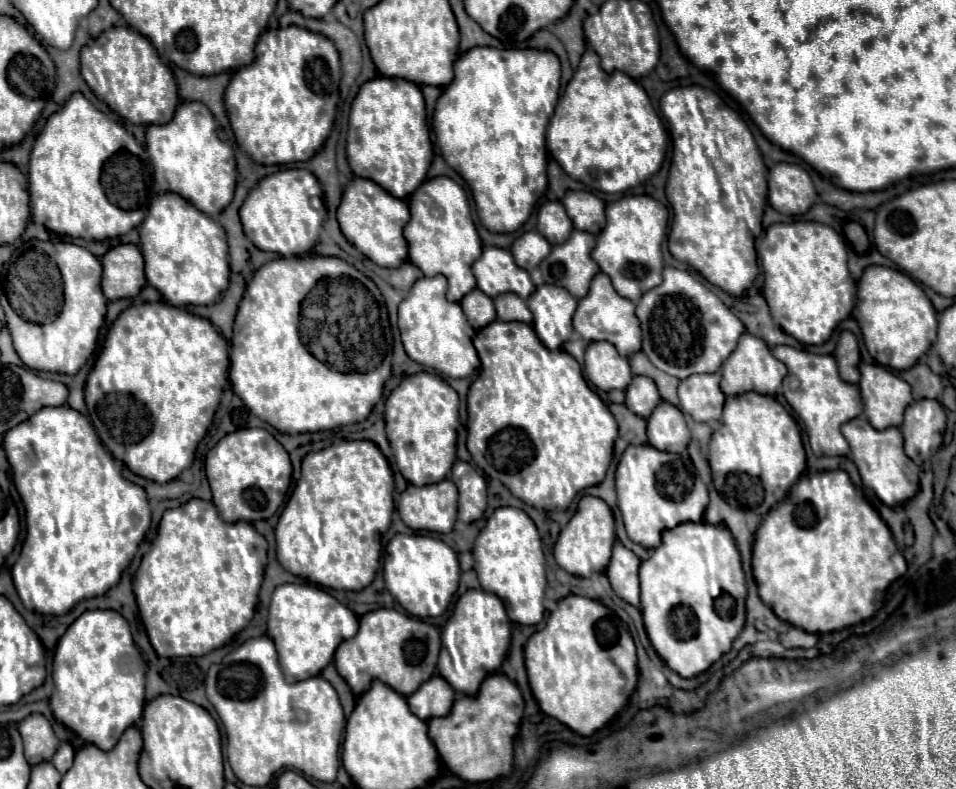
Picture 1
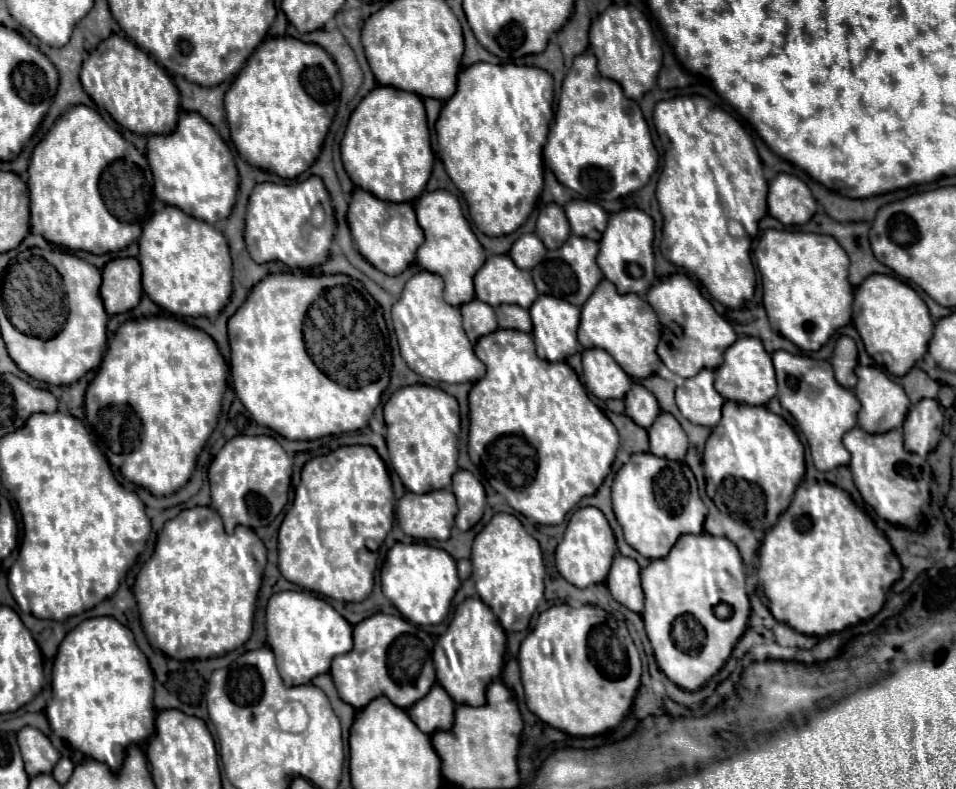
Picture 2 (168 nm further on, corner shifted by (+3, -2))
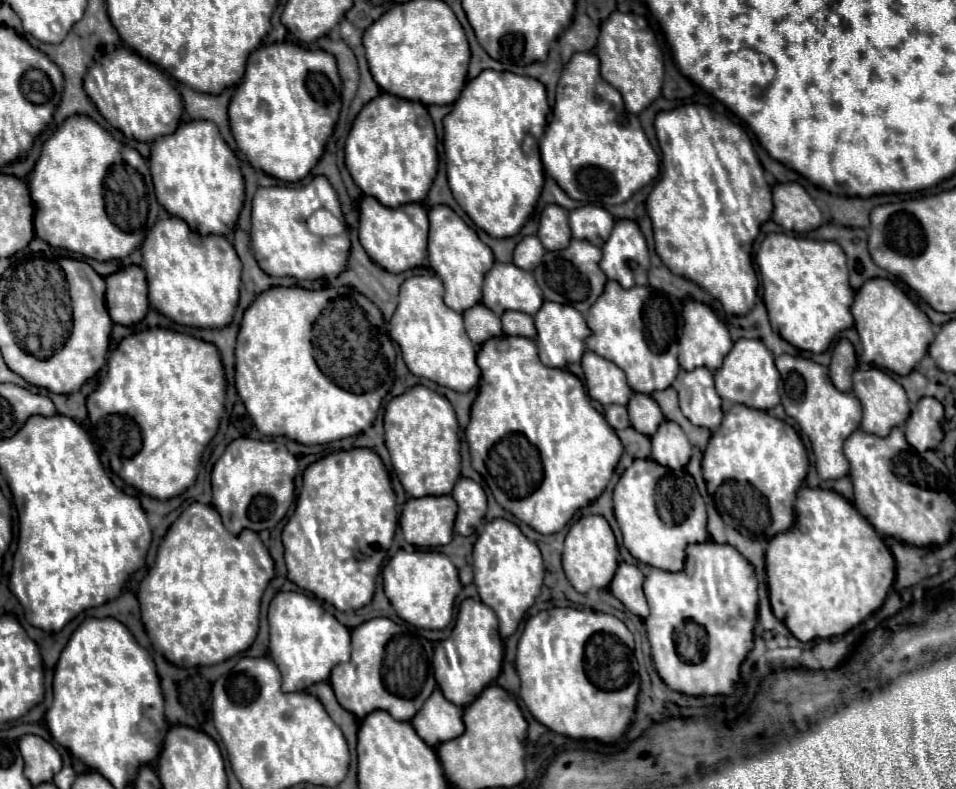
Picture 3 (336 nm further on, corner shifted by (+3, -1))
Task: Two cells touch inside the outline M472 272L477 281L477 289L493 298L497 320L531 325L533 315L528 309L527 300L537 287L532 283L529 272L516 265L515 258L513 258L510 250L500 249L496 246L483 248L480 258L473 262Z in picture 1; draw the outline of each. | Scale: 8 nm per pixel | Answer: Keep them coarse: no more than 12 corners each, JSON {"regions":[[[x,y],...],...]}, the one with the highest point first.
{"regions":[[[483,248],[473,262],[477,289],[491,298],[537,288],[512,252]],[[515,293],[493,298],[497,320],[531,325],[527,300]]]}

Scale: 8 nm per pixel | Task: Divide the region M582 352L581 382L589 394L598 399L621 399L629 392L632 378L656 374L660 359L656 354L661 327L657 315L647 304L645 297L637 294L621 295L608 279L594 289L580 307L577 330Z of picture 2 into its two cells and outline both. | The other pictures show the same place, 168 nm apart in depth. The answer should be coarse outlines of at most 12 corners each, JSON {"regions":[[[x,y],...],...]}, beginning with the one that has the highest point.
{"regions":[[[601,279],[580,307],[581,350],[630,378],[658,372],[661,327],[645,297]],[[584,349],[581,382],[621,399],[632,378],[605,349]]]}

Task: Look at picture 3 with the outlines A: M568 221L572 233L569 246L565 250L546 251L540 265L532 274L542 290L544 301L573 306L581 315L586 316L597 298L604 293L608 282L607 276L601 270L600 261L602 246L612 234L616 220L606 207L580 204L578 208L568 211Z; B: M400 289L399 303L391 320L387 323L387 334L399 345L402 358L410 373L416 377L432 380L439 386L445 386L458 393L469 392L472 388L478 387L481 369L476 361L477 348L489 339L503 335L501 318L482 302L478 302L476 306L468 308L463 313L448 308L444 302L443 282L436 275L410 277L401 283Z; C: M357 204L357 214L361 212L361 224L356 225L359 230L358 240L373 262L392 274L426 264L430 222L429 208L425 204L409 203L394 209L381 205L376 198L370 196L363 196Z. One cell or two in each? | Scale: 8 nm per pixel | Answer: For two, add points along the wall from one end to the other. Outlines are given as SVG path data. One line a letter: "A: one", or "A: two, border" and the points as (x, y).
A: two, border (572, 238), (591, 241), (601, 249)
B: two, border (462, 313), (465, 332), (477, 347)
C: one

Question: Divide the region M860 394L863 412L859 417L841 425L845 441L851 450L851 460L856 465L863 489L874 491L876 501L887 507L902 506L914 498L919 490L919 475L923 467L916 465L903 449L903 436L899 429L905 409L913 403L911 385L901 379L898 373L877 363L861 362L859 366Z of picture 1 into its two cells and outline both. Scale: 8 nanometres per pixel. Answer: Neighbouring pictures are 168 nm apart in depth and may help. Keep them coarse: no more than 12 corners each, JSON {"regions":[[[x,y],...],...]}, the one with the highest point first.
{"regions":[[[861,362],[863,414],[876,430],[899,427],[911,385]],[[867,417],[841,433],[876,501],[914,498],[923,467],[904,451],[899,427],[876,430]]]}

